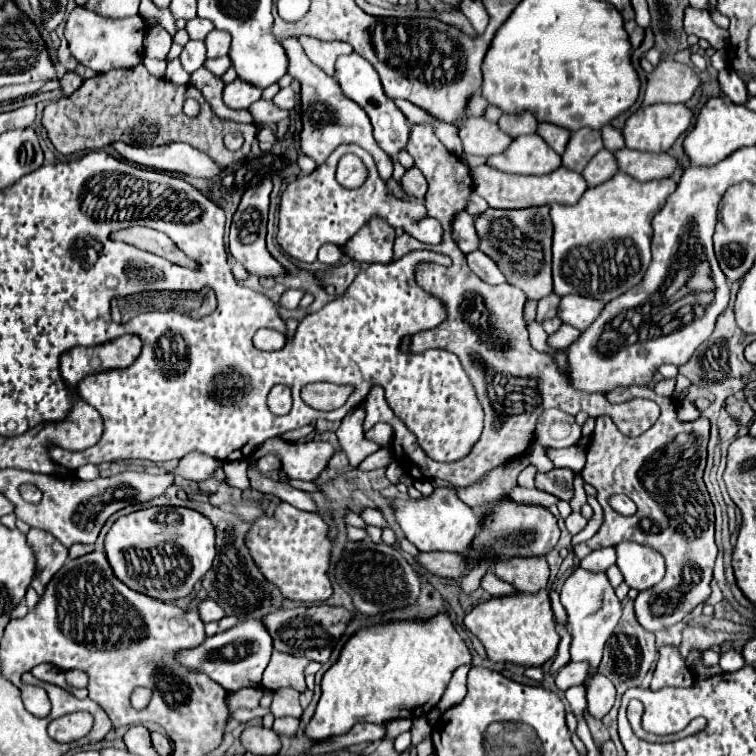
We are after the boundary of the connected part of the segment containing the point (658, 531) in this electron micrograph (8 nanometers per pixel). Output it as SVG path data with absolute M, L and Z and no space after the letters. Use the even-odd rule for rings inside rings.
M649 386L615 388L613 392L605 394L605 398L613 404L631 400L633 396L645 396L657 402L661 406L661 416L655 426L639 438L621 434L609 416L597 418L593 444L587 448L587 464L581 470L581 476L585 482L595 486L605 520L593 538L573 546L573 550L579 560L597 548L615 546L623 540L635 540L659 550L667 560L667 574L659 584L639 592L635 598L635 614L639 624L649 632L657 632L681 622L711 594L713 566L717 558L717 546L713 538L715 516L709 492L703 482L709 420L697 418L693 422L681 422L677 418L677 402L673 398L657 396ZM613 494L627 494L631 500L635 500L637 514L627 518L613 512L607 502Z

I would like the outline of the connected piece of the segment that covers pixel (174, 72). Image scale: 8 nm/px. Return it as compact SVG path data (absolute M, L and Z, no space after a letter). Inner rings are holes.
M179 58L167 60L167 70L165 70L165 78L175 82L175 84L189 84L189 74L181 68Z

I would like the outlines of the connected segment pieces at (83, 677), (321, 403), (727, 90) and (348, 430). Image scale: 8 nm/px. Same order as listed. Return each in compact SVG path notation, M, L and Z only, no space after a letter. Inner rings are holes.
M67 670L67 682L71 684L71 686L75 686L75 688L85 688L87 686L87 674L85 672L81 672L81 670Z
M316 382L307 384L301 390L301 398L312 408L328 412L341 407L352 391L349 385Z
M725 68L719 72L719 86L723 90L723 94L735 102L735 104L745 104L747 102L747 88L745 82L741 80L741 76L737 72L733 72L731 68Z
M359 405L351 412L347 412L347 415L341 420L341 426L335 432L341 448L347 452L349 464L353 468L357 468L361 464L361 460L381 448L380 445L365 437L364 419L365 410L362 405Z

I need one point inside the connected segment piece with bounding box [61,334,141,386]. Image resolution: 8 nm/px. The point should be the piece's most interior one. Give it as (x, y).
(77, 363)

